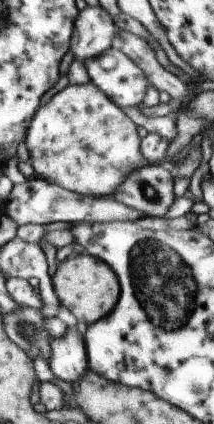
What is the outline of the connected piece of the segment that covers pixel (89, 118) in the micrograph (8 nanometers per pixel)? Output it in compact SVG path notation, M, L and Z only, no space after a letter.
M95 82L89 85L68 85L54 95L35 116L26 145L34 166L36 176L48 179L87 197L114 197L127 180L143 169L143 165L151 165L143 155L142 139L139 137L138 123L135 123L122 106L110 98Z

